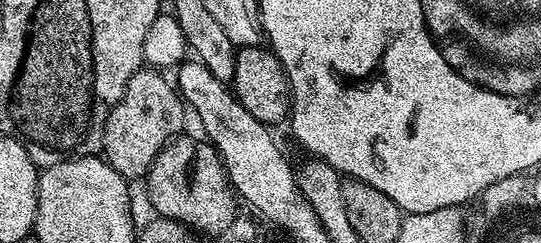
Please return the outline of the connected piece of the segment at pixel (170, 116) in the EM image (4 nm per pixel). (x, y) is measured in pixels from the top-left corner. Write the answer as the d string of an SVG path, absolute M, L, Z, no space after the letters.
M142 70L134 74L131 82L127 82L127 90L123 98L113 107L107 118L107 126L103 134L101 152L103 159L115 169L119 175L130 182L148 177L149 167L155 158L171 140L186 131L183 103L170 77L157 70Z

